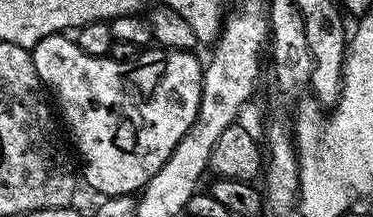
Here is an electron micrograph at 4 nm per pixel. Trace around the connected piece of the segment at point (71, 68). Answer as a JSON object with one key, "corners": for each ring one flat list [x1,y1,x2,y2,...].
{"corners":[[62,33,48,35,34,45,32,56,36,75,52,94,56,105,58,100,62,117,78,144,78,153,86,160,86,181,98,195,137,194,152,179,152,175,164,167,176,143,184,139,188,127,192,127,192,119,196,119,202,94,204,65,194,55,188,49,150,47,133,63,113,61,109,56,93,57,80,51,77,40]]}

